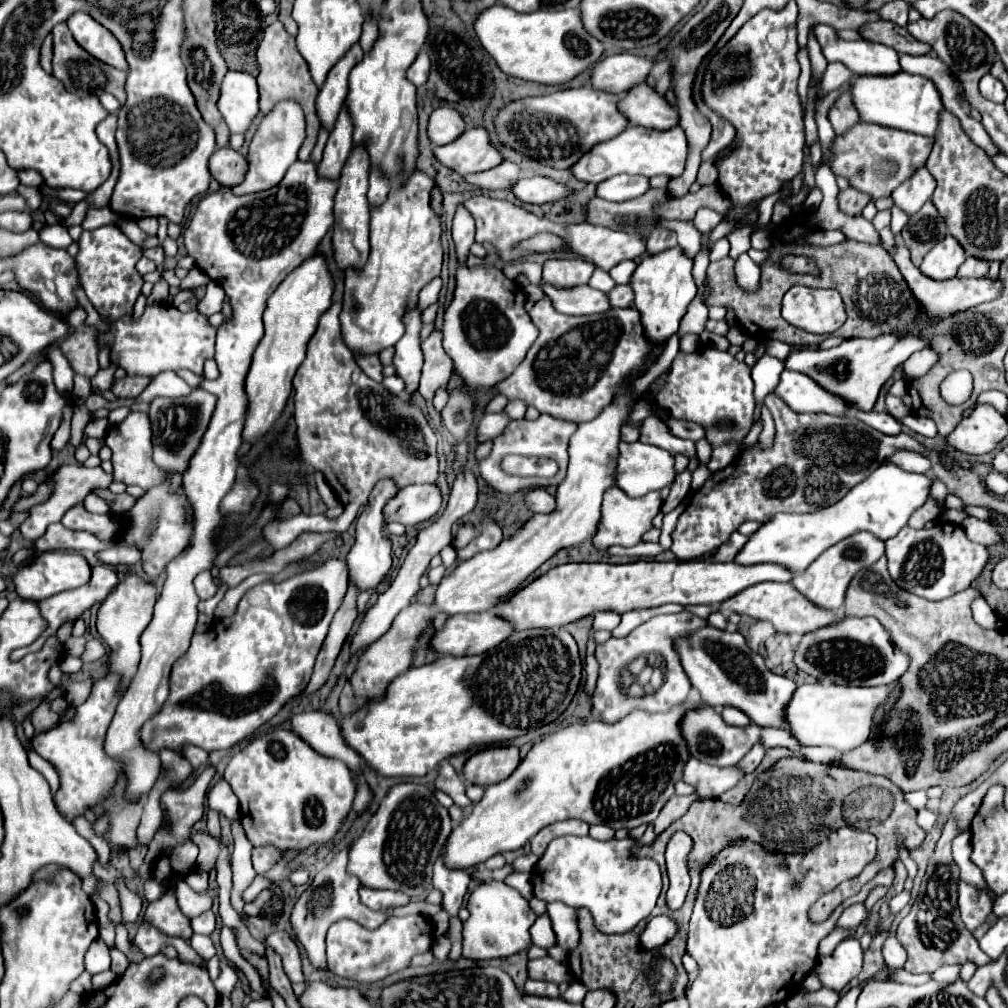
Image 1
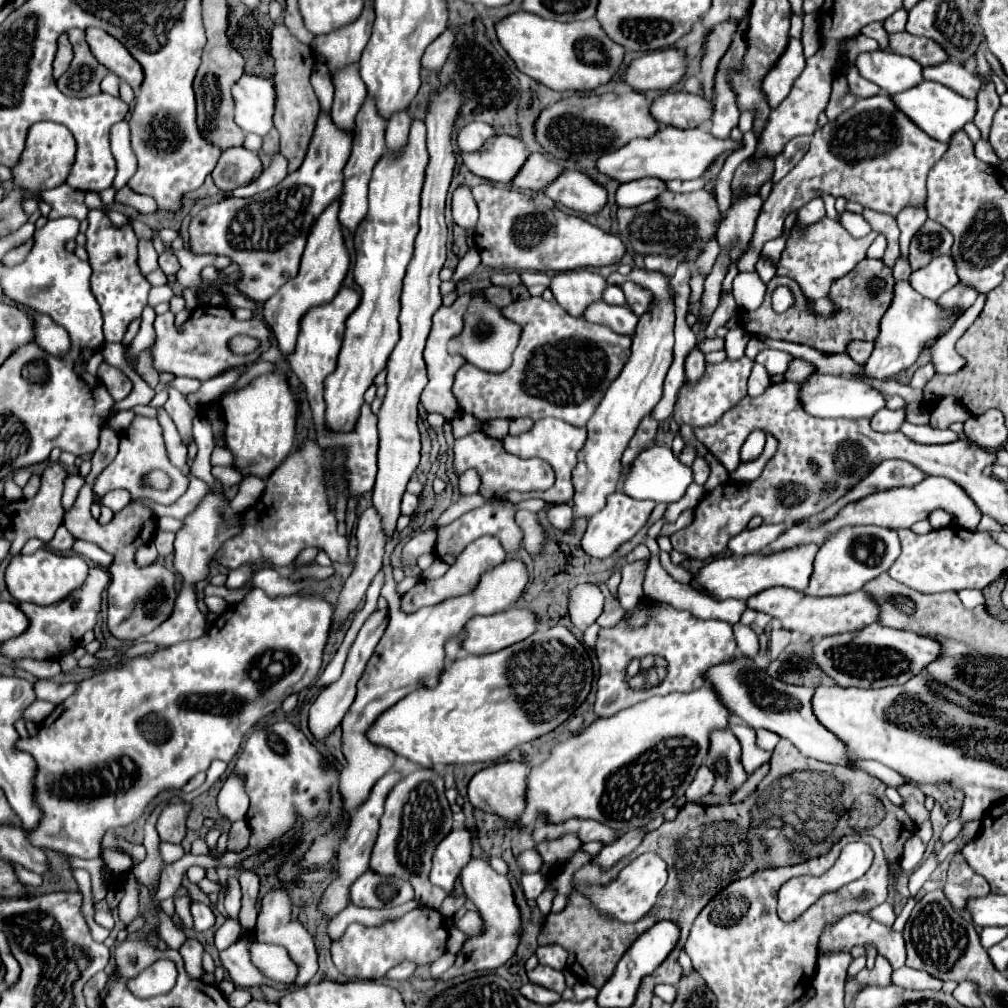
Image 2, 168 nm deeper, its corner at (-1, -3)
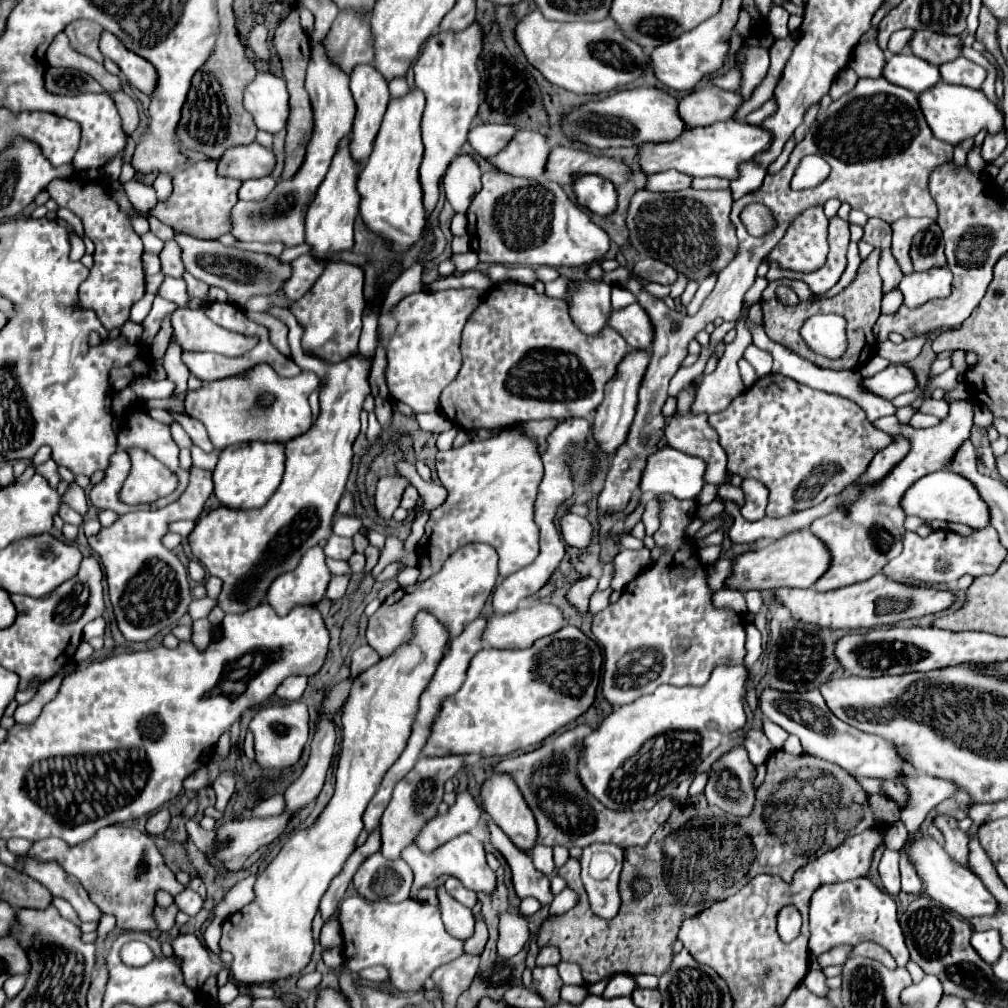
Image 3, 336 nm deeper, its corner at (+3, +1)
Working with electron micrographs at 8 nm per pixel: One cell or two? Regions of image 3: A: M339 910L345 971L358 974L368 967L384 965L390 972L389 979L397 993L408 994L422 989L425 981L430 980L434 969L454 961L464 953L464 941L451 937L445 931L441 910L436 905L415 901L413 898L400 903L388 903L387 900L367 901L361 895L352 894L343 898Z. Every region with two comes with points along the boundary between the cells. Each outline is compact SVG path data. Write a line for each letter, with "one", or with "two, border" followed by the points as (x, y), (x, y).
A: one

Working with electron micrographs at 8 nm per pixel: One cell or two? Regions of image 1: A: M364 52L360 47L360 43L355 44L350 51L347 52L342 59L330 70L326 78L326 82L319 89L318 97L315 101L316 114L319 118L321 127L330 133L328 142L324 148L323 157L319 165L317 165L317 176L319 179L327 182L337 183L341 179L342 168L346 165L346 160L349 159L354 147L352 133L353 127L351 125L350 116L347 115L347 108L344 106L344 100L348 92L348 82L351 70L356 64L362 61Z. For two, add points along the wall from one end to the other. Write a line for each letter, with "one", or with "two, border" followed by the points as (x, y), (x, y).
A: two, border (343, 105), (336, 119), (330, 133)

